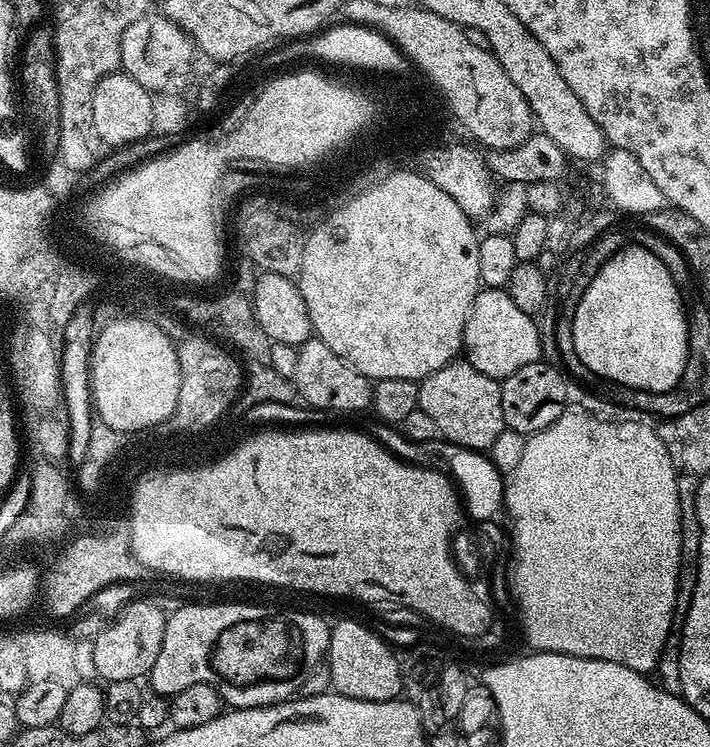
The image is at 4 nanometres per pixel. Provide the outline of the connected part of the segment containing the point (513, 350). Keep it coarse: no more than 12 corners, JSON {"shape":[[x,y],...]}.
{"shape":[[498,288],[476,293],[463,355],[503,382],[541,359],[536,320]]}

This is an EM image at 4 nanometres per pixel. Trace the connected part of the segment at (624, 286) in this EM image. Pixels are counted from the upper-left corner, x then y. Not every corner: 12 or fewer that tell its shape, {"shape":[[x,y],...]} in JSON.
{"shape":[[643,246],[573,318],[589,373],[668,388],[687,366],[681,285]]}

